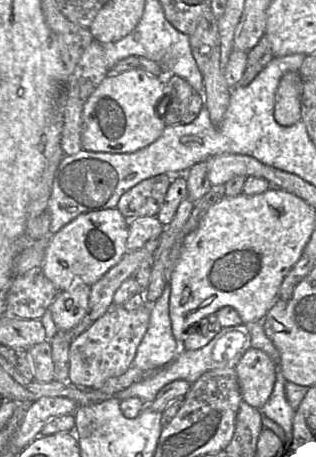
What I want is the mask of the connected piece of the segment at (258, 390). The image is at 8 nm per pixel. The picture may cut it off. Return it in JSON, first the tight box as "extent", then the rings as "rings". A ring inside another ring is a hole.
{"extent":[235,348,276,409],"rings":[[[249,348],[235,366],[242,401],[260,409],[269,400],[276,381],[276,366],[270,357],[256,348]]]}

